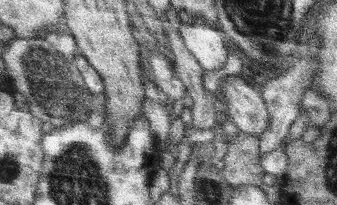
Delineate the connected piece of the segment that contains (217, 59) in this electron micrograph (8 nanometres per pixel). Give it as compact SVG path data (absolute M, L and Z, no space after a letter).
M196 21L191 26L182 25L180 34L185 46L204 70L217 71L227 63L229 49L225 44L226 37L219 29Z

